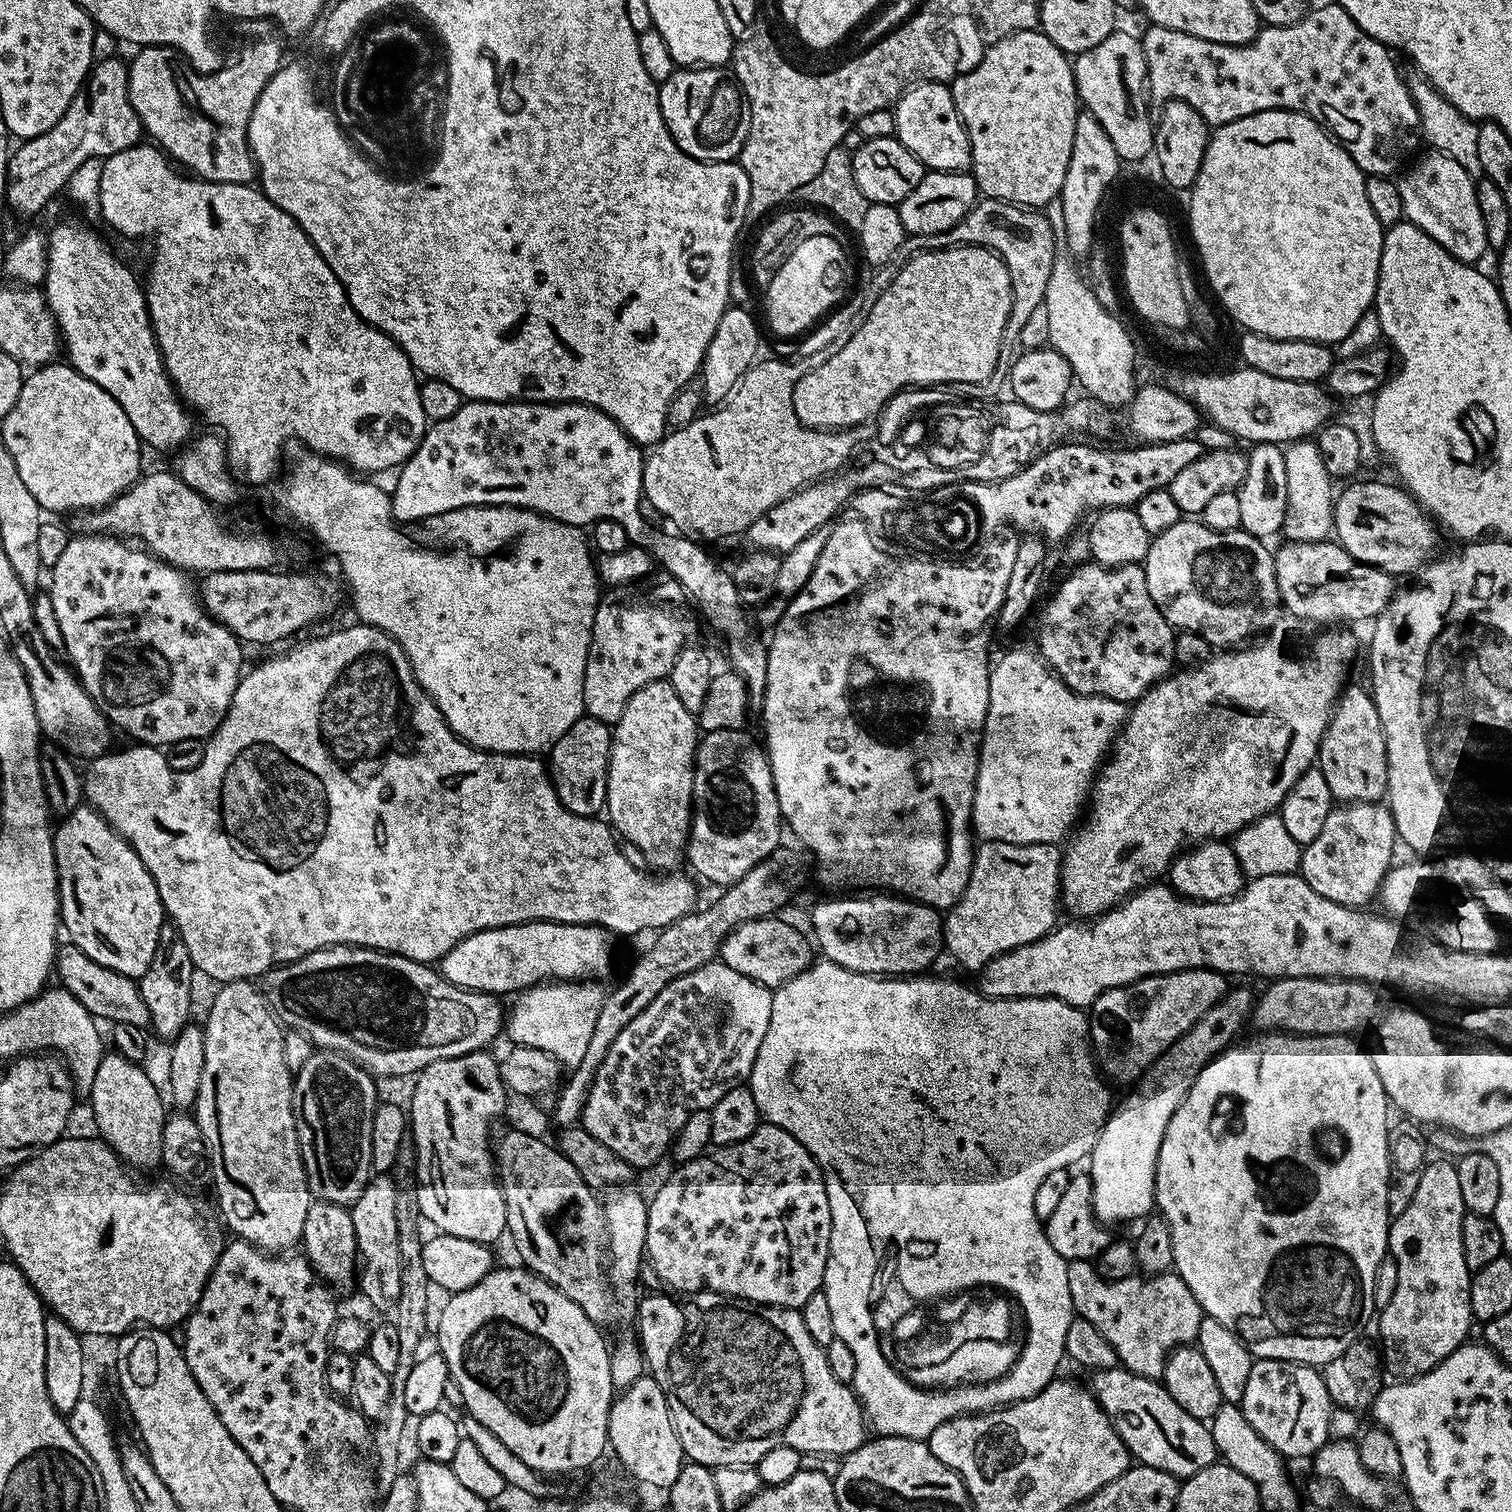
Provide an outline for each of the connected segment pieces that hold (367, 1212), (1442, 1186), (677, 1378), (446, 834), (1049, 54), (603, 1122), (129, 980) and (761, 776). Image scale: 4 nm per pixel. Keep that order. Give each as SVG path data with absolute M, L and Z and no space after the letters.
M373 1175L359 1198L351 1204L350 1211L358 1253L358 1292L361 1292L374 1307L391 1309L399 1297L401 1285L401 1251L398 1250L398 1227L395 1218L395 1182L391 1175Z
M1433 1159L1431 1162L1424 1165L1424 1173L1422 1174L1422 1182L1418 1182L1418 1190L1414 1194L1414 1199L1411 1200L1410 1206L1406 1206L1406 1210L1402 1210L1402 1214L1398 1214L1391 1221L1390 1227L1388 1229L1388 1251L1390 1255L1392 1255L1396 1259L1396 1265L1398 1266L1398 1286L1394 1286L1394 1298L1390 1298L1390 1302L1386 1302L1386 1306L1384 1308L1379 1309L1378 1312L1378 1320L1380 1316L1380 1344L1378 1343L1379 1351L1382 1353L1382 1364L1385 1369L1390 1373L1393 1372L1393 1377L1396 1378L1411 1378L1413 1376L1421 1376L1422 1374L1426 1374L1430 1370L1434 1370L1434 1366L1438 1366L1438 1362L1442 1362L1446 1359L1450 1354L1454 1354L1454 1350L1458 1350L1461 1346L1466 1343L1469 1339L1468 1331L1471 1330L1472 1324L1474 1325L1474 1317L1472 1315L1472 1311L1470 1310L1470 1282L1472 1281L1472 1273L1468 1271L1468 1267L1466 1266L1466 1258L1462 1258L1462 1218L1466 1215L1464 1211L1464 1203L1462 1202L1462 1189L1458 1182L1458 1170L1456 1169L1455 1163L1450 1159L1448 1160L1436 1160Z
M659 1290L653 1296L644 1296L636 1308L636 1328L640 1342L640 1350L644 1354L647 1371L662 1386L662 1394L666 1394L666 1402L672 1419L672 1429L678 1434L678 1442L684 1444L685 1457L693 1464L705 1464L713 1470L720 1467L755 1466L762 1458L774 1450L774 1446L790 1446L801 1454L821 1452L824 1456L843 1458L849 1452L858 1450L866 1439L866 1417L860 1407L860 1400L851 1387L838 1378L834 1378L830 1364L826 1362L824 1349L820 1348L814 1338L806 1330L803 1314L795 1308L775 1308L769 1304L751 1304L749 1300L736 1300L732 1296L723 1296L717 1292L689 1292L684 1295L669 1294Z
M352 626L349 632L342 633L337 640L324 640L321 644L314 645L309 652L296 652L293 656L286 657L285 660L276 660L273 664L264 664L261 668L256 668L250 673L247 671L238 677L237 682L233 684L233 689L224 696L224 703L220 705L211 727L195 741L194 747L202 754L196 768L191 768L189 772L176 772L168 765L168 758L160 753L159 747L141 746L136 742L126 742L124 746L119 748L118 752L109 750L87 765L88 772L86 768L82 776L82 796L91 807L100 813L100 816L109 826L115 828L128 841L130 847L138 854L138 858L142 860L146 870L150 872L158 886L158 894L167 919L176 927L182 942L186 942L186 946L190 950L193 969L197 973L205 972L210 979L216 980L215 982L260 978L272 968L281 964L291 964L294 960L301 960L306 954L317 952L323 948L333 948L336 944L346 944L353 948L374 948L378 952L390 952L397 956L418 960L421 964L431 965L433 962L439 961L441 956L448 953L465 936L481 932L487 928L505 928L511 924L525 924L531 920L553 920L556 924L594 924L598 928L607 928L609 933L615 934L617 937L619 937L618 935L636 936L639 932L646 931L647 928L652 928L651 930L662 929L697 907L696 888L686 877L676 876L680 874L653 874L643 867L640 867L641 869L635 868L631 858L623 852L625 849L616 833L603 819L579 816L570 810L566 810L554 790L552 778L548 775L543 759L531 760L531 755L528 754L509 754L495 750L484 751L476 746L471 746L472 748L447 748L440 740L423 740L420 737L420 711L425 711L425 708L423 696L410 687L408 671L404 668L404 658L400 655L399 648L380 632L363 626Z
M1044 34L1038 36L1013 36L1011 40L1008 40L999 50L988 57L982 76L983 79L988 79L992 85L990 85L989 88L982 89L981 92L974 93L973 96L965 102L964 112L962 111L962 119L964 121L967 139L970 141L970 148L972 144L973 150L976 151L972 156L972 164L976 167L976 176L989 188L989 193L997 196L1027 198L1036 202L1044 198L1040 196L1046 195L1055 184L1059 185L1061 183L1060 175L1064 169L1064 164L1068 160L1070 146L1074 146L1074 134L1076 133L1076 129L1081 127L1082 124L1080 103L1076 100L1073 85L1069 83L1070 74L1068 78L1068 72L1064 69L1064 63L1066 63L1066 57L1064 53L1061 52L1060 47Z
M723 962L707 964L674 982L670 982L666 986L666 990L662 990L662 994L658 994L658 998L654 998L654 1002L650 1002L650 1006L646 1006L646 1010L642 1010L638 1014L638 1018L630 1021L614 1038L606 1058L602 1058L602 1066L598 1066L596 1075L592 1078L592 1085L584 1103L582 1127L590 1134L594 1134L594 1138L598 1138L598 1142L602 1142L602 1146L614 1150L614 1154L618 1154L618 1158L622 1158L634 1170L654 1167L663 1156L669 1155L672 1141L676 1139L682 1126L686 1126L686 1118L690 1118L690 1114L694 1114L695 1111L711 1110L727 1092L741 1087L747 1081L754 1066L754 1058L758 1058L758 1046L762 1046L762 1037L766 1035L766 1026L770 1026L772 993L773 989L746 978L746 974L738 974L738 970L726 966Z
M61 947L56 953L55 975L60 975L59 983L62 987L74 994L74 998L78 998L78 1002L82 1002L82 1006L86 1006L86 1010L90 1010L90 1014L96 1017L97 1021L108 1020L107 1022L112 1024L130 1022L130 1026L142 1029L147 1029L151 1025L150 1010L146 1010L146 1002L142 1002L140 985L133 977L118 974L106 966L98 966L98 962L94 962L78 947L67 947Z
M745 726L740 729L724 729L717 732L707 733L703 737L700 749L696 755L696 769L694 770L694 778L692 779L692 829L688 832L688 847L686 849L686 860L692 868L704 880L709 880L712 884L720 884L719 886L727 886L737 884L741 878L749 875L754 866L758 866L758 862L766 859L773 850L781 847L780 828L782 832L782 817L780 815L780 807L778 806L778 794L774 790L774 778L772 777L772 768L768 765L768 755L766 755L766 746L762 742L759 731L751 726Z

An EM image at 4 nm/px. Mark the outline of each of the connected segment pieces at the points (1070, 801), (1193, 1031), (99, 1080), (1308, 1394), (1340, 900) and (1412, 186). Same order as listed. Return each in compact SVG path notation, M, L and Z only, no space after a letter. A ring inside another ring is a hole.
M1028 650L1019 651L1014 653L1009 660L1005 659L1000 665L989 746L980 755L980 765L976 775L976 790L974 792L974 802L972 803L972 831L981 841L993 840L994 842L1010 842L1011 844L1059 845L1077 827L1078 821L1085 811L1086 801L1090 796L1090 789L1106 760L1104 749L1106 741L1111 737L1112 731L1115 730L1116 723L1121 720L1122 708L1119 703L1113 700L1101 700L1094 696L1083 696L1081 692L1076 692L1074 689L1069 688L1051 668L1048 668L1043 663L1040 656Z
M1235 988L1225 992L1213 1008L1206 1010L1206 1014L1202 1014L1186 1034L1182 1034L1182 1038L1174 1041L1125 1091L1129 1092L1124 1101L1113 1107L1090 1157L1092 1209L1101 1224L1113 1226L1127 1220L1139 1221L1153 1211L1158 1150L1162 1150L1162 1138L1170 1118L1174 1118L1174 1110L1182 1106L1201 1070L1215 1056L1228 1051L1240 1027L1249 1023L1254 992L1252 996L1248 988Z
M115 1050L109 1051L98 1066L98 1074L94 1074L90 1093L99 1139L105 1140L125 1165L133 1169L152 1168L161 1163L162 1130L166 1119L165 1097L162 1092L160 1097L155 1082L140 1067L137 1061L127 1060Z
M1253 1359L1250 1366L1250 1378L1246 1381L1246 1391L1243 1392L1239 1402L1240 1409L1246 1414L1246 1422L1274 1446L1281 1456L1315 1457L1316 1451L1323 1444L1328 1443L1328 1431L1330 1430L1330 1414L1334 1407L1330 1394L1327 1393L1326 1382L1321 1373L1310 1364L1296 1364L1292 1360L1262 1360Z
M1387 803L1336 806L1326 818L1326 826L1322 826L1322 834L1318 834L1314 842L1303 845L1298 872L1308 883L1310 890L1322 894L1322 898L1330 898L1330 902L1347 908L1363 909L1371 900L1373 903L1377 899L1384 875L1388 873L1389 868L1393 867L1392 851L1395 850L1396 844L1398 848L1394 818Z
M1437 150L1428 152L1399 177L1403 217L1443 251L1457 255L1465 262L1479 263L1489 243L1475 179L1447 154Z

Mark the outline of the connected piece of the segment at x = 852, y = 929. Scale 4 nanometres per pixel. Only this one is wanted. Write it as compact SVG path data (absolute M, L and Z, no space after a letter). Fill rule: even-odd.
M840 894L837 900L820 900L812 908L812 932L815 947L825 960L846 970L867 976L911 978L927 973L940 952L945 951L944 921L929 904L920 904L899 894Z

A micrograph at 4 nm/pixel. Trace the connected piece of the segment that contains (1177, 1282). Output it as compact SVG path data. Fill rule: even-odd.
M1072 1260L1068 1263L1067 1281L1073 1311L1090 1321L1114 1346L1117 1361L1125 1369L1139 1376L1161 1379L1169 1353L1175 1347L1191 1345L1201 1328L1203 1308L1175 1272L1106 1280L1097 1274L1091 1261Z

